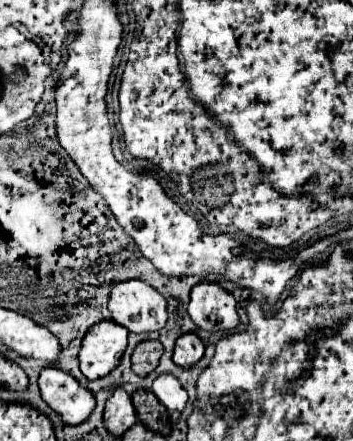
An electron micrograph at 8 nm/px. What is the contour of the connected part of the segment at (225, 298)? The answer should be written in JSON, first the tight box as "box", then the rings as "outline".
{"box":[189,281,239,331],"outline":[[[199,281],[191,289],[189,315],[199,329],[221,331],[239,325],[235,297],[213,281]]]}

